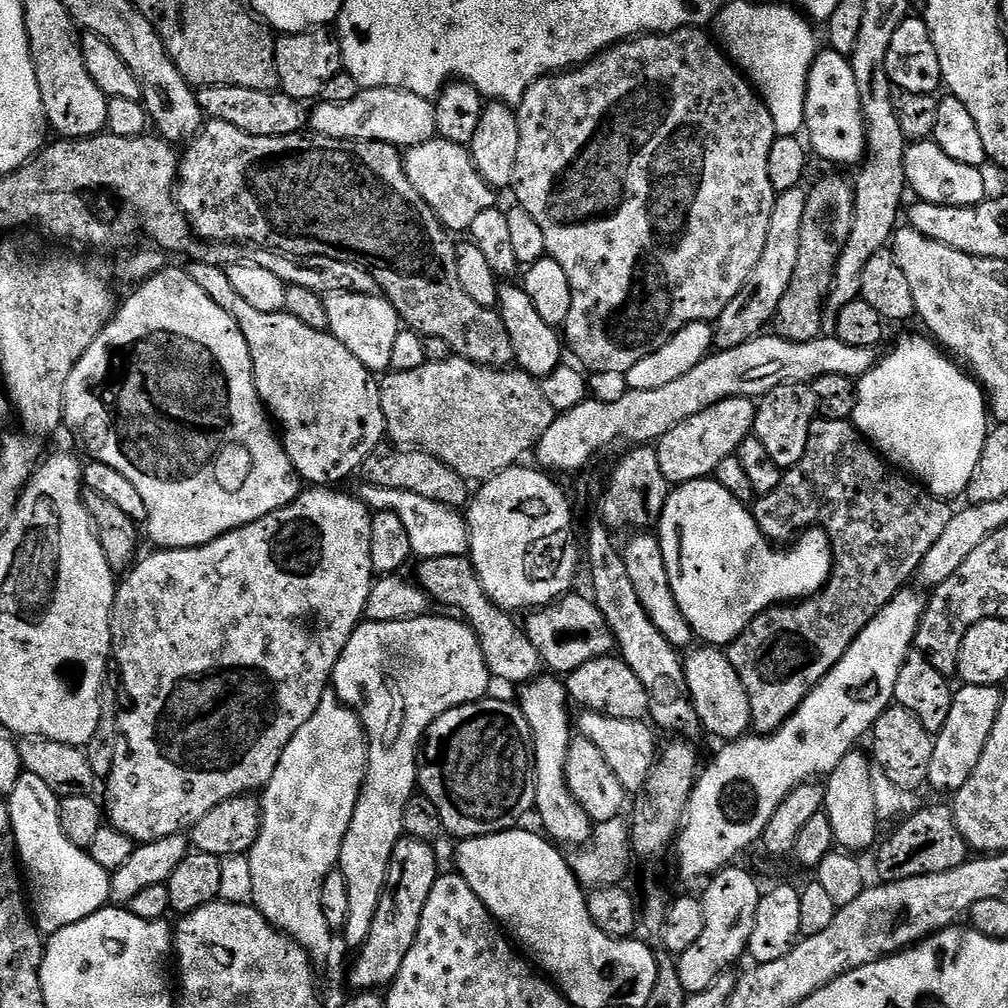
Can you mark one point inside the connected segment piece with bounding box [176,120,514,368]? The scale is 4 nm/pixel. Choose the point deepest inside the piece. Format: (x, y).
(310, 195)

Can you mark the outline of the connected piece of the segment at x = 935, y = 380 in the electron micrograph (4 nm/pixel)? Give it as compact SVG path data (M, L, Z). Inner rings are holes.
M927 335L924 336L902 337L892 352L885 356L883 353L875 366L859 377L856 386L858 406L854 406L851 423L877 453L892 456L893 465L901 464L896 466L915 477L932 495L951 501L952 496L963 497L970 486L970 478L974 478L978 458L982 458L982 446L990 431L990 408L983 388L975 379Z

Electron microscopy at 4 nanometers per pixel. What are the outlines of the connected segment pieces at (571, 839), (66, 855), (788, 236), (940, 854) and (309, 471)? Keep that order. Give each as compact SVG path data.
M540 674L524 684L519 692L518 707L522 710L532 735L532 757L536 779L534 812L535 815L540 815L539 827L543 829L548 839L557 845L583 846L589 843L594 835L594 821L588 817L586 810L582 810L574 794L570 794L570 786L566 782L566 758L574 739L574 716L568 713L570 699L565 681L556 674Z
M24 772L18 778L14 790L7 793L8 813L12 823L12 836L16 839L16 855L22 865L23 875L26 877L26 888L30 893L30 911L41 933L51 934L62 930L66 926L74 926L74 922L82 922L82 918L90 918L90 914L109 903L110 873L94 858L86 855L85 849L74 846L66 834L62 834L60 821L61 797L56 796L42 778L34 778L34 774Z
M803 187L777 195L774 210L770 214L770 230L766 230L766 250L762 250L762 258L758 258L758 266L750 270L750 278L746 278L742 290L734 294L730 306L726 306L726 310L722 310L722 314L714 321L714 344L717 349L742 346L742 342L750 342L771 325L778 310L778 302L782 302L782 294L786 294L790 278L794 278L794 270L798 267L798 242L802 238L802 217L806 210L807 197L807 191Z
M947 803L932 804L929 808L918 809L913 816L907 816L895 825L897 828L885 840L883 837L879 841L875 849L877 881L889 884L918 878L922 874L942 874L942 870L954 870L954 866L962 866L970 859L968 843L962 838Z
M192 262L187 265L186 271L197 286L202 286L210 302L222 306L222 310L226 310L226 314L238 322L242 338L246 338L246 346L250 346L252 373L260 400L278 425L286 454L301 481L312 486L340 486L347 476L355 472L357 475L363 469L368 455L386 440L380 380L369 368L362 366L362 362L358 362L358 358L354 358L354 354L350 354L350 350L346 350L346 346L342 346L342 342L338 342L338 338L334 338L331 332L310 330L310 326L302 326L302 322L298 322L298 318L289 312L254 310L254 306L245 302L238 290L230 286L225 269Z

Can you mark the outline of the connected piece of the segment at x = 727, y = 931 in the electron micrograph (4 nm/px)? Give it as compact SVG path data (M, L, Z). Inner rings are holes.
M729 866L720 869L707 881L704 896L700 900L702 918L706 922L702 926L702 935L698 942L690 946L676 960L676 969L685 993L701 992L724 972L729 971L740 959L745 959L750 942L750 934L754 930L754 917L758 915L758 902L762 895L762 887L744 868Z

